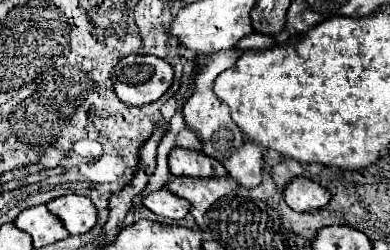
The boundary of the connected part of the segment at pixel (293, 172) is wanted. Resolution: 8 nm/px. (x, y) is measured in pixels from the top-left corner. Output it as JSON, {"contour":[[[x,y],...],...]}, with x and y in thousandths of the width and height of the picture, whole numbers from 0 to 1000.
{"contour":[[[728,636],[723,652],[713,652],[708,668],[697,668],[697,716],[713,748],[728,748],[738,740],[754,708],[769,708],[779,700],[785,668],[754,636]]]}

